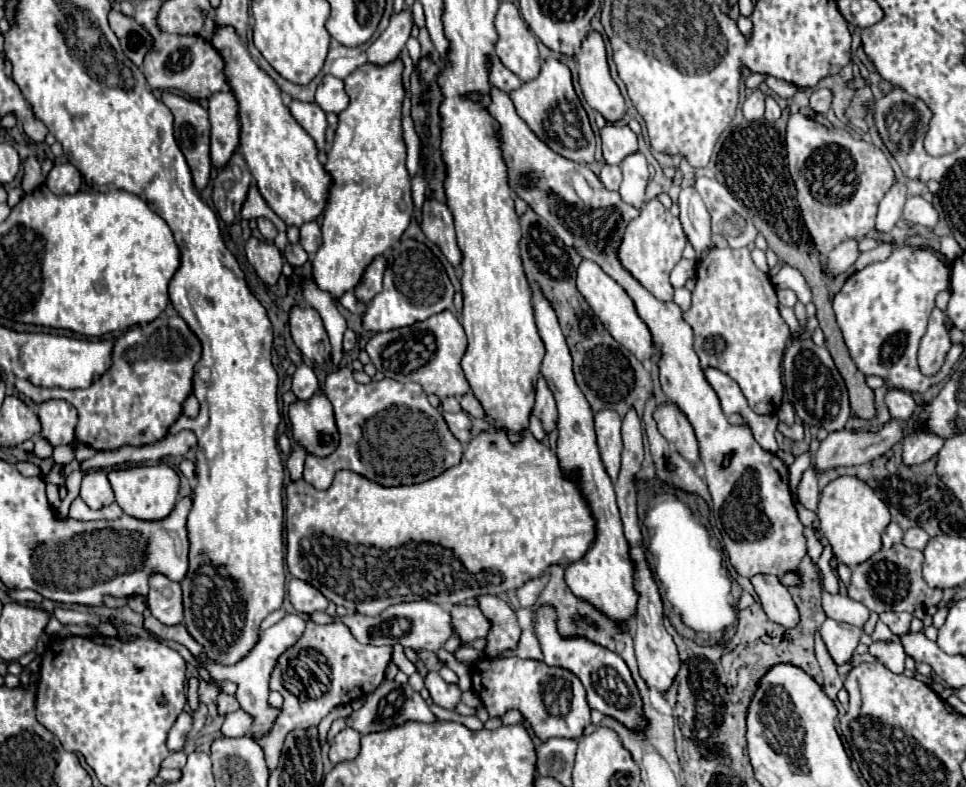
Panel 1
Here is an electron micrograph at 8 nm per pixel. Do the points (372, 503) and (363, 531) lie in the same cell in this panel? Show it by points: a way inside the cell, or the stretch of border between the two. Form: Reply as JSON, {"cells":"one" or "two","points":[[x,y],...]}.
{"cells":"one","points":[[374,518]]}

